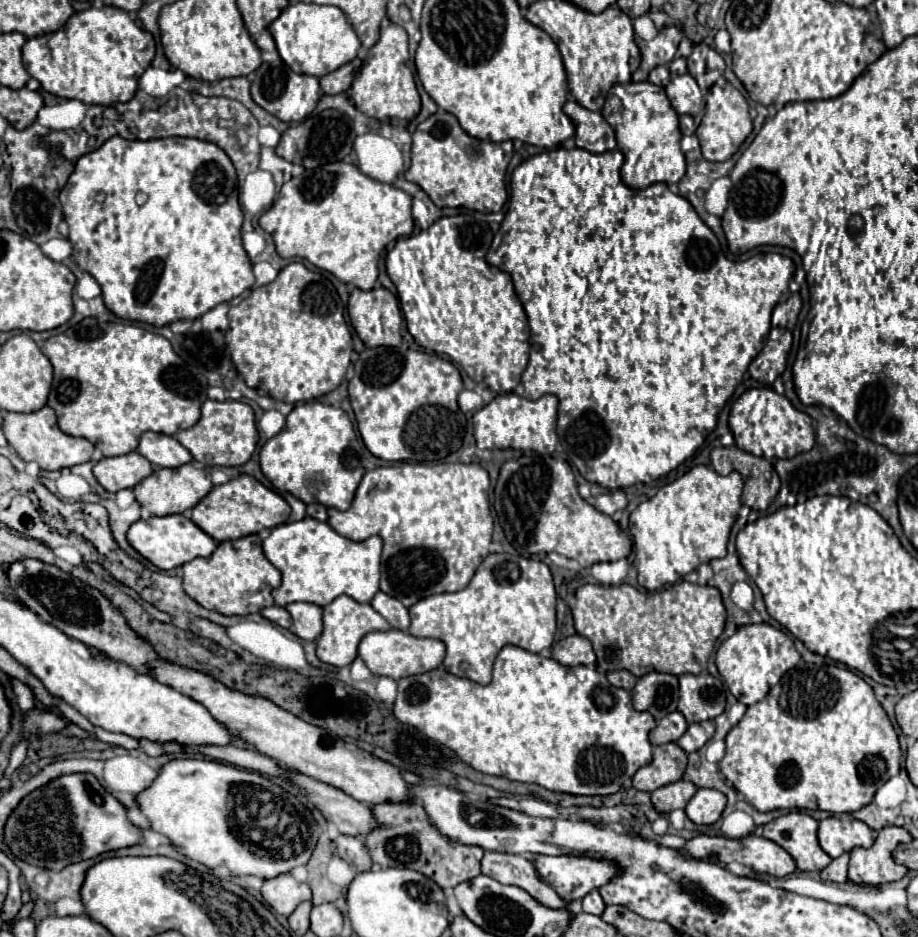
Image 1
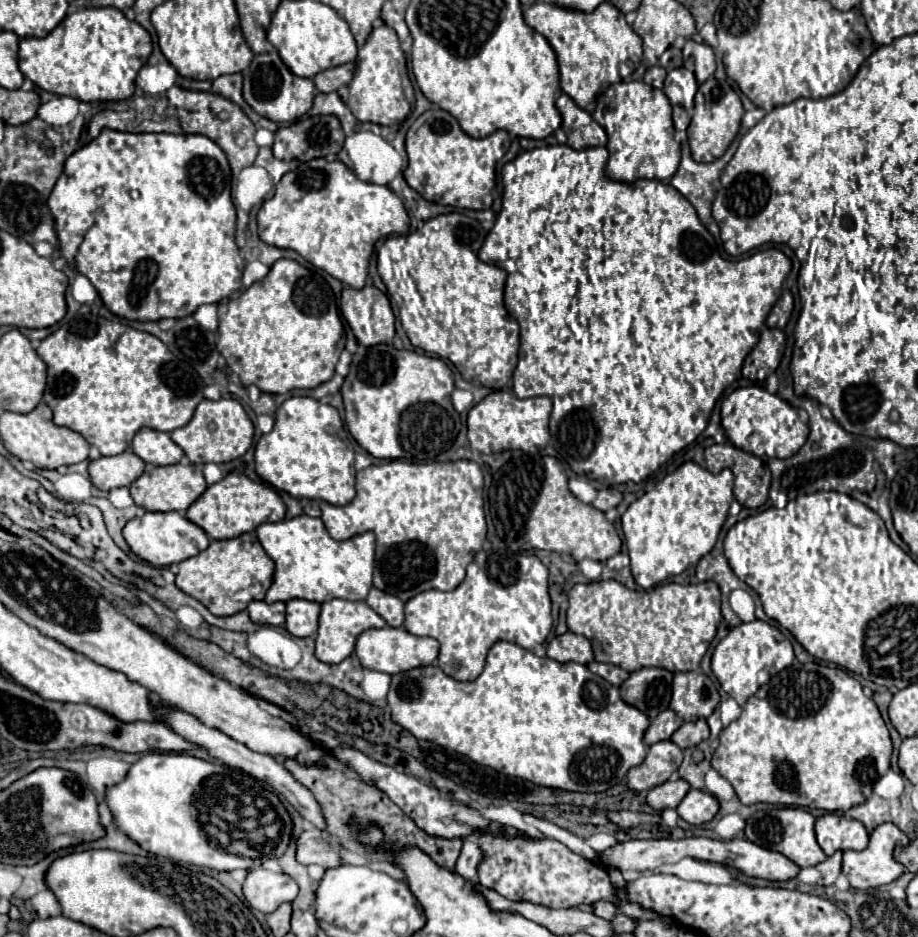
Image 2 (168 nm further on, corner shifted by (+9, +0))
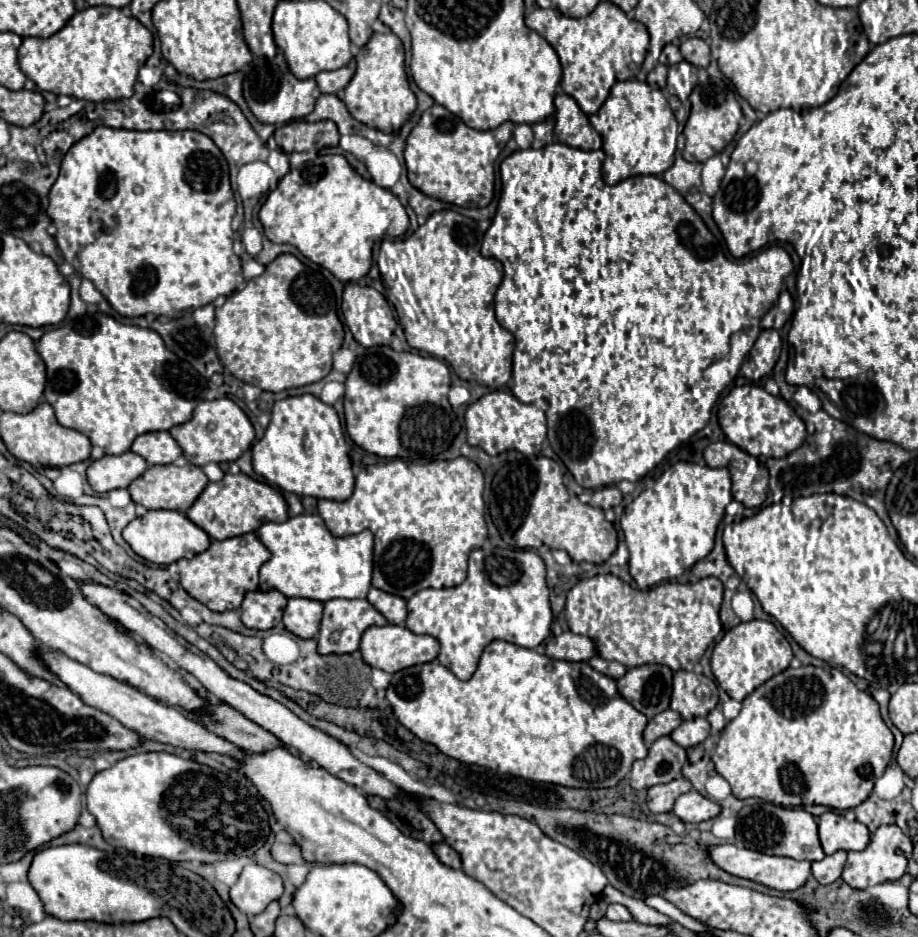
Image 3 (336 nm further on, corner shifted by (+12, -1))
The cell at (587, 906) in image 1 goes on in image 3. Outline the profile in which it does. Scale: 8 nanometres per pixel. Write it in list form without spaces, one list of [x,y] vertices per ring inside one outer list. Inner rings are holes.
[[[608,905],[604,917],[610,921],[630,921],[632,919],[630,911],[624,905]]]

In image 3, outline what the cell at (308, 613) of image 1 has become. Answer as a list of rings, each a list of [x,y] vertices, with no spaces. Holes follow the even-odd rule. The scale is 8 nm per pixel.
[[[288,599],[284,609],[284,627],[302,639],[312,639],[318,633],[322,619],[322,603],[314,599]]]

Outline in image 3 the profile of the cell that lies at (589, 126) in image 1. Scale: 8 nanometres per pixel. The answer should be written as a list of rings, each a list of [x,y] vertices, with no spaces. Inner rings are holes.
[[[556,95],[556,127],[554,135],[560,143],[576,147],[576,149],[600,149],[602,139],[600,133],[590,125],[586,113],[578,107],[578,103],[570,95]]]

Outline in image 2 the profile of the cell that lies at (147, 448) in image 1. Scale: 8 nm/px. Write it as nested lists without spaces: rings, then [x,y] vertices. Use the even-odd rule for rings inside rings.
[[[143,428],[135,434],[131,442],[131,450],[147,464],[167,466],[177,464],[183,458],[183,450],[171,440],[167,432],[157,432],[151,428]]]

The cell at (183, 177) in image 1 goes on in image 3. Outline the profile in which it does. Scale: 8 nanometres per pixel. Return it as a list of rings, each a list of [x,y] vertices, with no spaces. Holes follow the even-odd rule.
[[[106,125],[96,127],[90,135],[72,145],[72,149],[64,155],[60,175],[50,189],[50,207],[48,217],[56,225],[56,243],[64,255],[64,261],[70,263],[76,273],[84,279],[90,279],[96,289],[108,299],[112,309],[124,317],[140,317],[140,315],[166,315],[176,317],[176,313],[184,309],[198,309],[208,303],[214,303],[218,297],[226,297],[244,281],[242,277],[242,259],[232,251],[232,217],[236,213],[236,201],[230,189],[228,179],[228,163],[222,151],[214,145],[210,137],[200,131],[128,131],[128,129],[112,129]]]

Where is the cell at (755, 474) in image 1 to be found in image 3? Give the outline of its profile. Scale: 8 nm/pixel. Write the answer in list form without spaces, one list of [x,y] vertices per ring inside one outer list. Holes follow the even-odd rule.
[[[718,441],[704,449],[704,461],[708,467],[728,467],[732,473],[732,495],[744,507],[760,507],[764,503],[768,493],[768,469],[764,479],[764,465],[756,457],[728,441]]]

